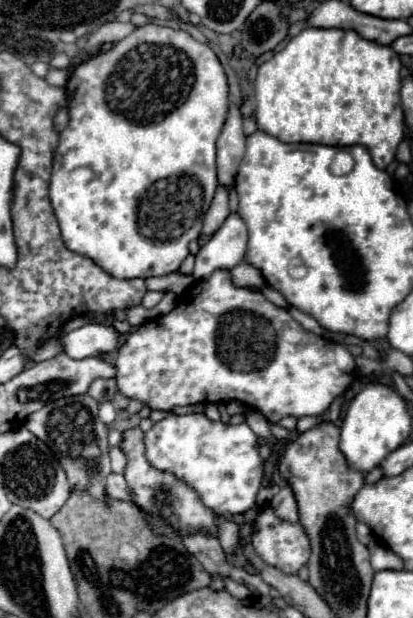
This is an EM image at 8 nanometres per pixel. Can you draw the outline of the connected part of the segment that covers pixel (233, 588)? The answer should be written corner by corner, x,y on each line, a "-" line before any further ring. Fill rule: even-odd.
214,575
214,577
218,577
218,579
224,581
224,589
226,589
232,597
236,597
236,599
246,599
246,597
250,595
250,591
248,591
244,585
232,581
230,577
226,577
226,575

